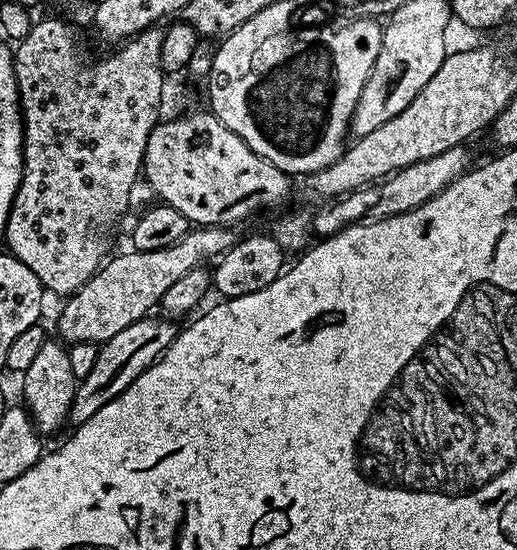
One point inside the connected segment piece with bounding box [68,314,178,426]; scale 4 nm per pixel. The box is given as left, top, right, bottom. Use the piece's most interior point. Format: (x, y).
(126, 356)

